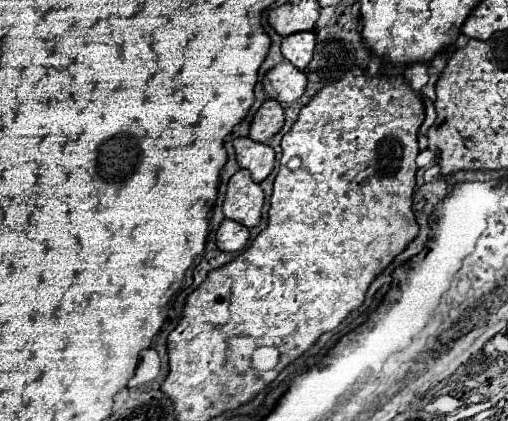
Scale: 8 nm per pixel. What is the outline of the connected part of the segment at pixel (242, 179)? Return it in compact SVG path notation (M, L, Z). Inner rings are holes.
M240 169L230 177L224 201L224 215L228 219L252 229L260 223L262 203L264 203L264 193L260 185L250 179L250 171Z

